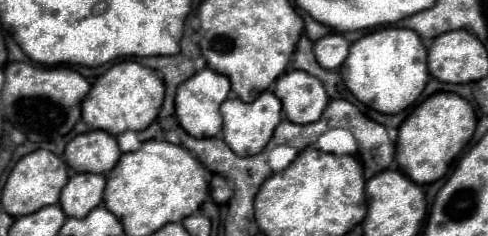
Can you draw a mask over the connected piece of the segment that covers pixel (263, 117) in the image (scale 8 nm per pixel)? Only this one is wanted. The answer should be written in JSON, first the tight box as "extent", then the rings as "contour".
{"extent":[221,91,283,157],"contour":[[[271,91],[261,93],[261,97],[257,97],[257,101],[253,103],[243,103],[241,99],[227,99],[221,105],[221,115],[223,115],[223,139],[239,157],[257,155],[271,141],[275,127],[283,119],[281,101],[277,101],[277,97]]]}

